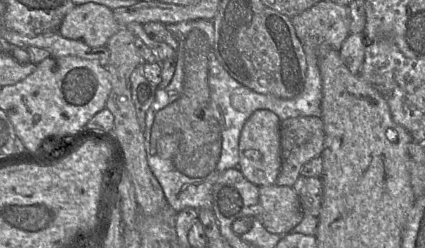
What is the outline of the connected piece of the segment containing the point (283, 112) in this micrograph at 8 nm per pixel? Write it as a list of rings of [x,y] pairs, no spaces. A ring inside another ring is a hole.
[[[193,20],[184,21],[173,24],[165,24],[168,31],[173,35],[178,43],[177,50],[175,51],[176,66],[175,72],[170,83],[165,88],[158,88],[155,93],[155,99],[149,109],[146,112],[145,117],[145,149],[147,152],[148,165],[153,172],[154,176],[158,180],[162,191],[167,200],[169,206],[171,206],[176,212],[180,212],[186,207],[192,207],[197,210],[199,209],[212,209],[212,187],[218,177],[227,169],[236,168],[239,163],[239,139],[241,130],[243,128],[246,120],[253,114],[254,111],[259,109],[268,109],[275,113],[280,121],[288,118],[298,117],[298,116],[322,116],[321,101],[322,101],[322,78],[320,75],[320,70],[317,63],[317,56],[315,50],[311,46],[305,46],[304,52],[306,56],[307,72],[306,79],[302,91],[291,99],[282,99],[272,95],[260,94],[251,89],[241,85],[239,82],[234,80],[228,72],[222,67],[222,65],[217,60],[214,50],[213,50],[213,39],[214,39],[214,27],[211,20]],[[234,95],[240,95],[244,101],[244,111],[238,111],[231,106],[231,98]]]

